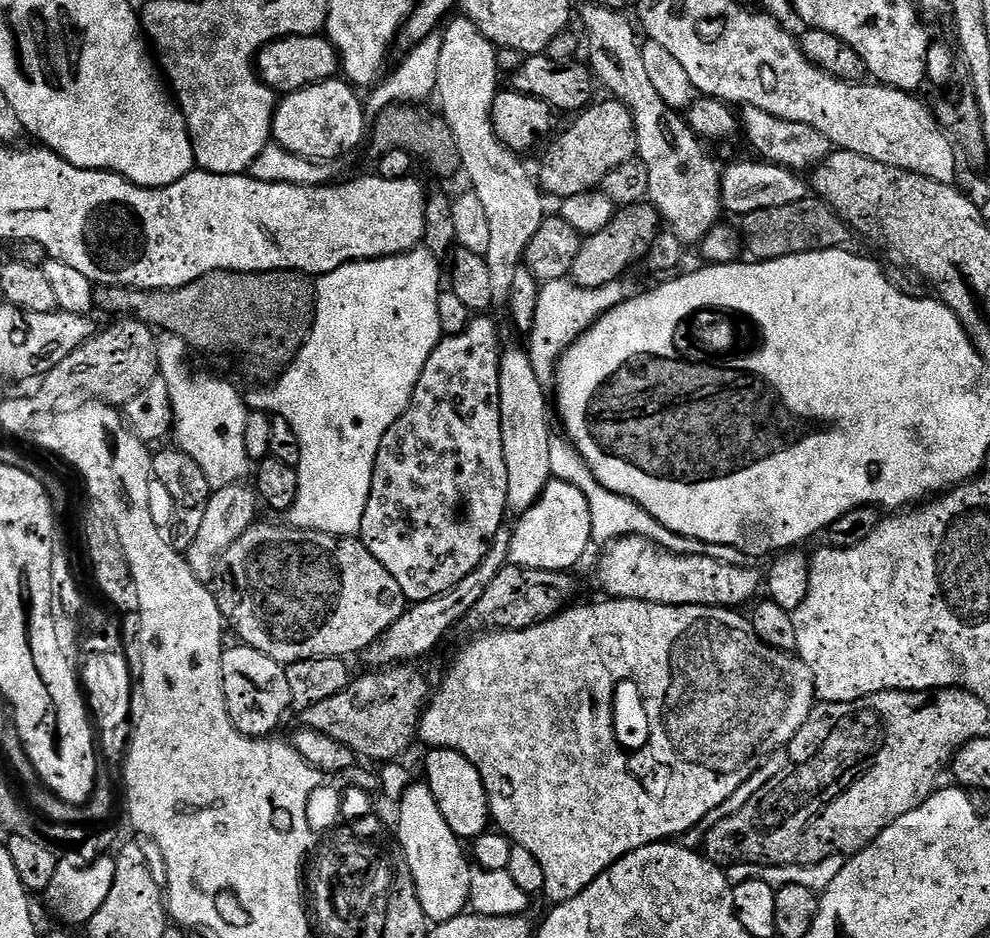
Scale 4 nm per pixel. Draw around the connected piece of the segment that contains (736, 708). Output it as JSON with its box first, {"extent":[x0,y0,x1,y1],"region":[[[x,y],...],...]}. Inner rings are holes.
{"extent":[418,598,818,905],"region":[[[611,598],[601,599],[601,604],[588,604],[585,608],[576,608],[577,606],[569,606],[564,609],[558,616],[552,617],[551,620],[535,624],[532,628],[525,628],[522,632],[510,632],[507,630],[492,630],[487,634],[477,635],[472,638],[472,641],[457,654],[452,660],[452,665],[448,668],[448,673],[440,680],[440,689],[431,693],[428,707],[424,709],[424,718],[420,722],[420,730],[418,733],[421,741],[425,740],[428,743],[429,749],[434,748],[449,748],[458,754],[462,754],[469,760],[471,764],[476,767],[478,774],[482,774],[482,782],[486,786],[486,794],[488,795],[488,805],[492,811],[492,820],[495,827],[503,832],[513,845],[518,848],[525,848],[530,850],[530,854],[534,854],[534,858],[538,858],[538,866],[542,866],[542,874],[544,875],[544,891],[545,897],[549,896],[552,899],[553,905],[565,904],[570,898],[574,898],[578,894],[582,894],[582,890],[586,890],[586,886],[590,886],[590,882],[594,882],[594,878],[598,878],[610,867],[614,862],[618,862],[626,854],[630,854],[634,850],[638,850],[647,844],[659,844],[661,842],[671,841],[673,838],[680,838],[683,832],[691,830],[695,824],[704,824],[707,821],[710,810],[714,810],[718,806],[722,806],[722,802],[726,802],[726,798],[730,798],[730,794],[734,794],[734,790],[738,790],[738,786],[742,786],[753,774],[757,772],[760,767],[767,762],[778,751],[787,749],[788,743],[798,734],[798,730],[802,730],[802,726],[806,726],[806,722],[810,718],[812,709],[818,703],[816,695],[816,687],[814,686],[814,674],[810,674],[810,666],[806,666],[806,662],[801,660],[799,655],[792,652],[783,652],[781,648],[771,648],[766,642],[762,642],[762,638],[758,638],[758,634],[752,628],[752,621],[747,615],[739,616],[739,611],[730,608],[711,608],[705,604],[687,604],[686,606],[666,606],[665,604],[651,604],[650,602],[642,602],[641,600],[613,600]],[[620,686],[626,686],[626,690],[632,690],[632,698],[644,698],[642,710],[646,714],[648,720],[648,745],[644,756],[647,759],[652,759],[652,780],[650,779],[650,791],[654,798],[654,803],[658,804],[662,810],[666,810],[666,814],[674,814],[672,820],[668,816],[668,820],[652,820],[650,822],[650,830],[642,830],[640,838],[638,834],[628,834],[622,832],[620,828],[620,756],[622,750],[620,749],[620,738],[616,734],[616,718],[618,715],[618,689]],[[672,768],[672,776],[664,776]]]}

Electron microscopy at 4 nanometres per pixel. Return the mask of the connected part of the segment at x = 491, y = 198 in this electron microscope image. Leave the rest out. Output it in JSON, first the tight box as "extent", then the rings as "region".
{"extent":[435,18,546,306],"region":[[[455,18],[447,21],[442,32],[442,52],[439,57],[438,80],[435,95],[440,96],[442,117],[453,131],[454,139],[458,142],[458,151],[461,154],[463,175],[468,175],[472,183],[471,191],[480,200],[490,228],[490,246],[484,253],[484,261],[490,266],[490,283],[494,289],[493,305],[504,306],[508,302],[508,294],[514,290],[514,277],[523,265],[524,255],[534,238],[538,234],[538,226],[546,218],[542,189],[523,164],[517,153],[511,152],[498,138],[492,121],[492,107],[500,84],[500,64],[496,61],[498,49],[491,40],[487,40],[467,18]]]}

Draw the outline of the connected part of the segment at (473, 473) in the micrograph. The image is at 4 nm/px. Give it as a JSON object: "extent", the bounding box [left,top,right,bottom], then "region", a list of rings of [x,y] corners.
{"extent":[358,314,509,604],"region":[[[480,314],[469,319],[467,328],[463,332],[448,334],[441,339],[440,344],[430,354],[426,366],[416,383],[416,389],[412,400],[408,403],[408,409],[386,430],[382,438],[382,446],[378,446],[378,454],[374,462],[374,474],[372,475],[372,489],[370,498],[366,502],[366,514],[362,514],[362,526],[358,536],[364,541],[366,550],[390,570],[394,582],[402,586],[402,594],[405,601],[417,604],[430,598],[438,598],[446,594],[466,574],[473,572],[486,558],[486,554],[492,549],[494,538],[498,530],[505,527],[504,512],[509,511],[508,506],[508,479],[506,478],[506,458],[502,450],[502,414],[500,413],[500,357],[502,355],[502,343],[500,344],[500,332],[496,324],[491,320],[491,315]]]}

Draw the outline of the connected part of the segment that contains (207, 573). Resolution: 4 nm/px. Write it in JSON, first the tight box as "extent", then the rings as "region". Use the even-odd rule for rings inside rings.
{"extent":[186,482,258,582],"region":[[[241,482],[231,484],[225,488],[217,487],[206,506],[206,514],[202,517],[202,526],[194,533],[190,543],[187,545],[186,559],[190,570],[199,580],[205,582],[215,581],[216,569],[220,566],[220,559],[246,530],[257,523],[256,508],[258,509],[258,497],[255,487]]]}

